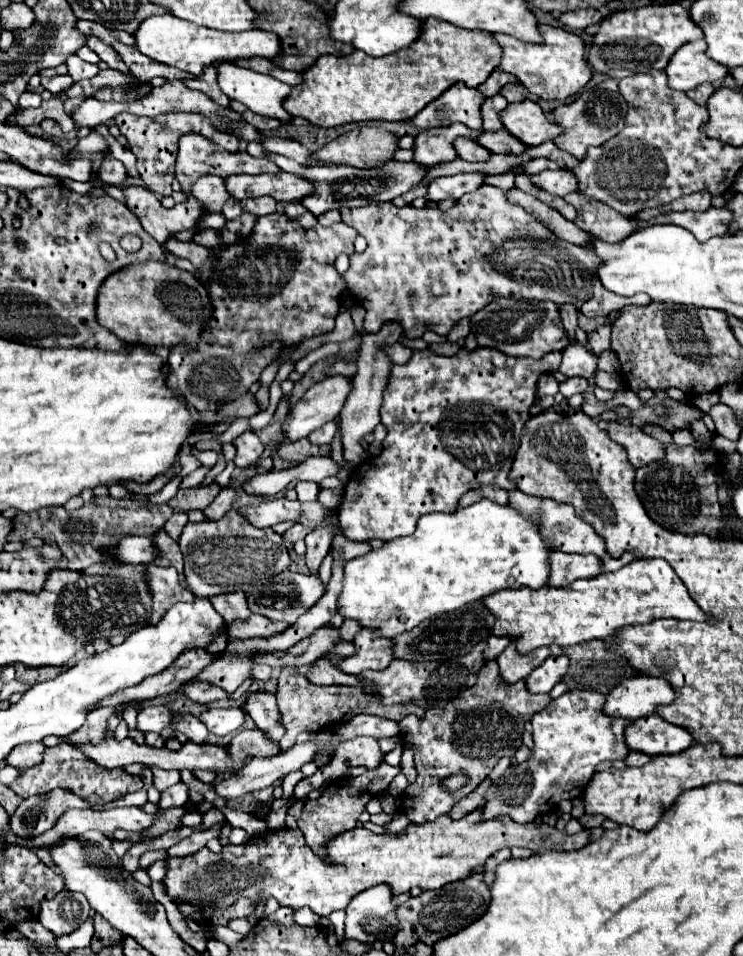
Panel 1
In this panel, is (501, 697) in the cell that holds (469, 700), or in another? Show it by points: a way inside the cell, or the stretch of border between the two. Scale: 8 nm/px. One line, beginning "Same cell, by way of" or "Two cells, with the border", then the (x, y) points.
Same cell, by way of (489, 699)

